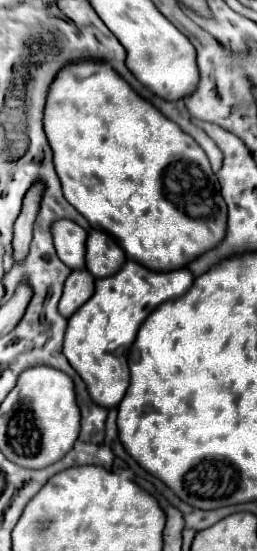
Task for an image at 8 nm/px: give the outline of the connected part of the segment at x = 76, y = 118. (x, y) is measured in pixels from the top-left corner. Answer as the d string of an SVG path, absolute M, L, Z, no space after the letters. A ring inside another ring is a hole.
M80 59L56 73L44 109L44 133L54 153L54 167L66 201L88 219L90 227L112 235L126 257L152 271L172 271L222 241L226 203L208 157L190 135L140 97L106 63Z

